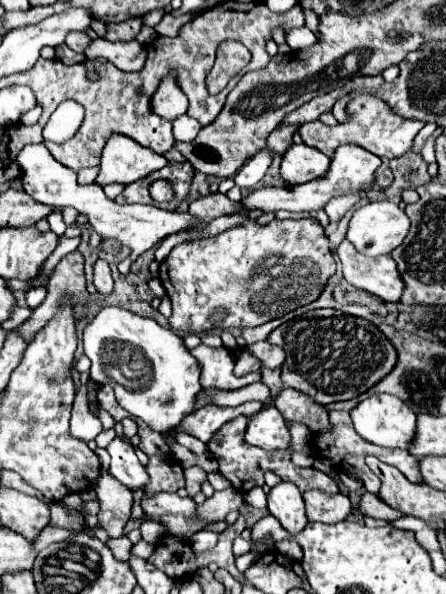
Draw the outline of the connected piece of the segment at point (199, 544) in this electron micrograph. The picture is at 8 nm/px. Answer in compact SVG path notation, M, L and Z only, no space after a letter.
M201 531L190 539L190 546L195 552L202 552L215 547L219 533L215 531Z

